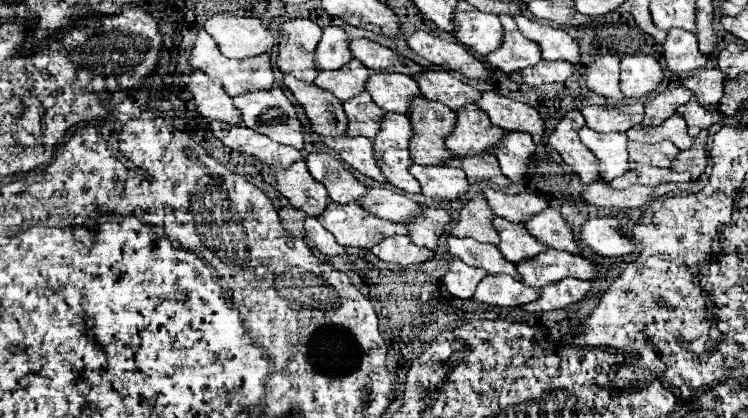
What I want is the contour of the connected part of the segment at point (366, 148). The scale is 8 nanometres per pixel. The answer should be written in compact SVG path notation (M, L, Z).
M322 136L322 142L336 150L344 162L348 162L352 168L362 172L364 176L370 176L378 182L386 182L380 168L376 166L374 154L372 154L372 140L362 136Z

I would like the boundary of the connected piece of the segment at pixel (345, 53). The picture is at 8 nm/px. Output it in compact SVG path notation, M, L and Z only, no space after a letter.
M324 26L322 38L318 42L314 64L318 70L336 70L342 68L352 58L348 50L348 34L340 26Z

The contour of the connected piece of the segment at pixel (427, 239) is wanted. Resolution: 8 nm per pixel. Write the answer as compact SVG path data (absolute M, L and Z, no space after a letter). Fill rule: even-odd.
M420 206L422 212L418 212L418 216L414 216L414 220L404 222L406 228L410 228L408 238L424 248L436 250L438 246L438 236L442 234L442 230L446 228L446 224L450 222L450 216L446 210L442 208L434 208L434 206Z

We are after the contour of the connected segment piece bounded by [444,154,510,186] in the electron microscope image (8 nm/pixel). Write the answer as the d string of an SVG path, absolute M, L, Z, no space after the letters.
M478 154L478 156L450 156L444 164L458 164L468 176L468 182L474 184L478 180L490 180L500 186L508 186L510 180L500 172L498 160L494 154Z

